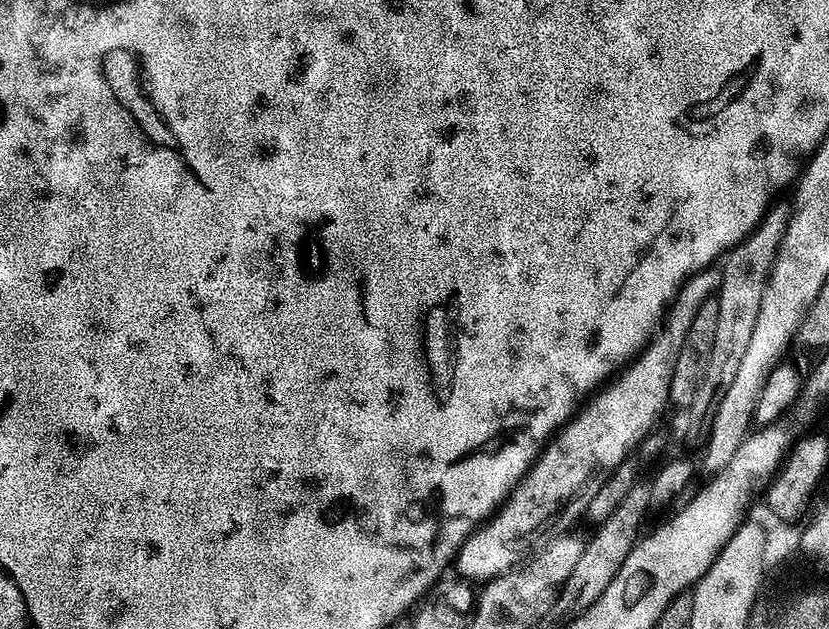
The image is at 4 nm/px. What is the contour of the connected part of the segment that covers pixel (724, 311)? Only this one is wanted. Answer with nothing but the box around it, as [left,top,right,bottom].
[711,203,790,354]

